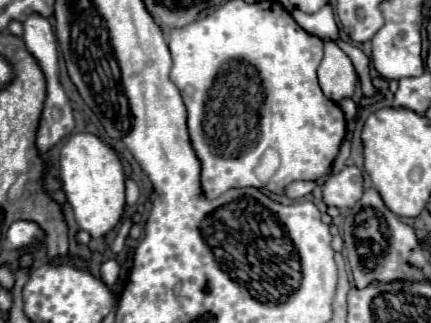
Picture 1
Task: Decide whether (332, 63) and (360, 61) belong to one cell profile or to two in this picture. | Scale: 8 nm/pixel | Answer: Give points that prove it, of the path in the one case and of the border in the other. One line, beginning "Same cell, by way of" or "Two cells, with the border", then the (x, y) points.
Two cells, with the border (333, 41), (334, 43), (337, 43), (337, 45), (349, 56), (350, 60), (353, 62), (354, 68), (358, 74), (358, 79)

